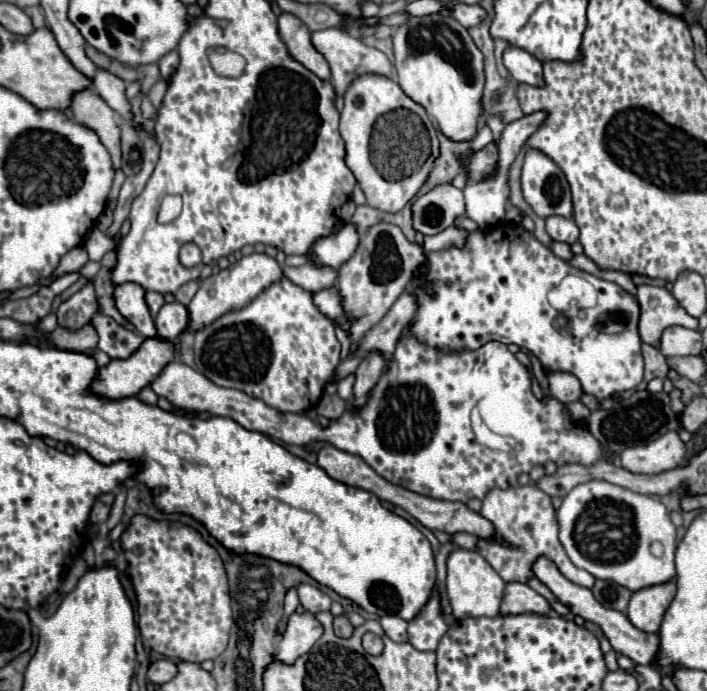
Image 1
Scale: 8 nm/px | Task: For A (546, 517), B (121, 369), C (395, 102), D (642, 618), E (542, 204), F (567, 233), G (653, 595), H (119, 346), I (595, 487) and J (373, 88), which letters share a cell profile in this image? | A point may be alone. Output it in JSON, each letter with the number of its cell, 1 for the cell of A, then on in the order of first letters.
{"A":1,"B":2,"C":3,"D":4,"E":5,"F":6,"G":4,"H":7,"I":8,"J":3}

